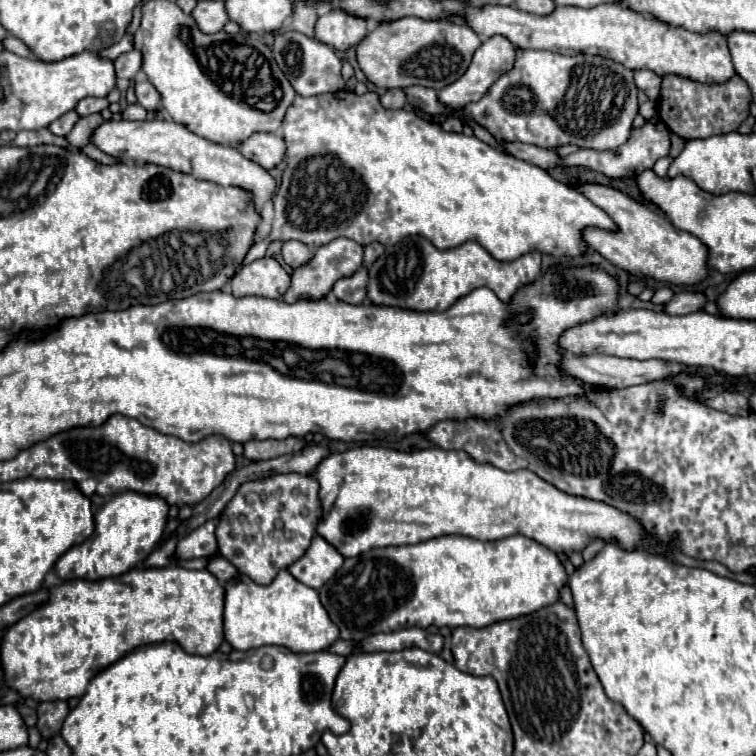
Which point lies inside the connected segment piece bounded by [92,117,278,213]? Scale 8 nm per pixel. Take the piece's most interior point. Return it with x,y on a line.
167,143

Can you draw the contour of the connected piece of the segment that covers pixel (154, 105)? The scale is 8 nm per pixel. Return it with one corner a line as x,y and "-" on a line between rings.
136,83
136,97
138,103
146,109
146,111
160,111
160,93
152,83

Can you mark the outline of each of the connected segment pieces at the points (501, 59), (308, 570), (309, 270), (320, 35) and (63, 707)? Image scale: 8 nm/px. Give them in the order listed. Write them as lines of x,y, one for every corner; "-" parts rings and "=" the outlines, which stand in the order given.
494,35
494,37
486,39
482,43
482,47
474,53
474,59
472,59
468,71
458,81
454,81
452,85
448,85
442,91
438,91
438,101
444,107
450,107
450,109
458,109
458,107
464,107
464,105
468,105
472,101
478,101
500,75
504,75
506,71
512,69
512,65
514,65
514,49
516,47
508,39
502,39
502,35
=
316,535
304,557
298,559
294,565
290,565
288,571
304,585
320,589
328,579
334,577
334,573
338,571
338,567
342,567
342,563
344,557
336,551
336,547
326,543
326,539
322,539
320,535
=
334,239
322,247
314,247
314,257
306,265
294,269
292,285
284,293
284,301
294,303
298,299
322,299
332,291
338,279
352,277
360,267
362,267
362,245
350,239
=
332,9
316,21
316,39
328,47
334,47
336,51
356,47
366,37
366,33
364,19
348,15
340,9
=
46,701
38,705
38,731
42,735
42,739
50,739
54,735
60,733
62,727
62,719
66,719
68,715
68,703
66,701

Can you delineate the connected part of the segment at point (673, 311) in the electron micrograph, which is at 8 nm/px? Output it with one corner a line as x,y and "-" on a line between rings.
680,291
674,293
674,297
664,305
664,313
668,315
688,315
688,313
696,313
704,307
706,297
702,293
688,293
688,291

